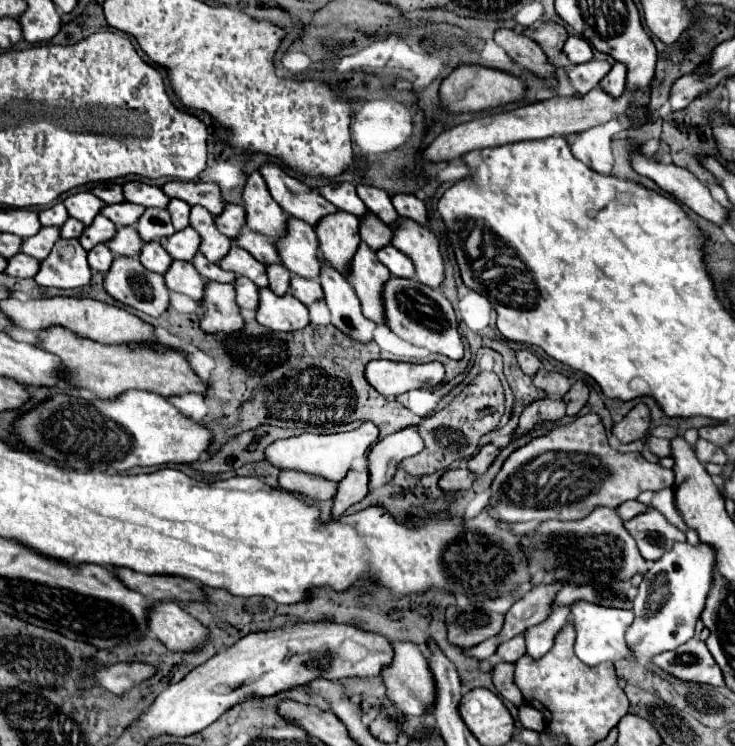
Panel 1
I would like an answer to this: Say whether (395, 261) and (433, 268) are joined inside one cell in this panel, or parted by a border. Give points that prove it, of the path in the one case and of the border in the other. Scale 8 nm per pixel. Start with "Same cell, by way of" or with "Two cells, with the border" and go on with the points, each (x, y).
Two cells, with the border (390, 244), (393, 244), (394, 248), (397, 248), (402, 254), (410, 257), (415, 268), (414, 278)

